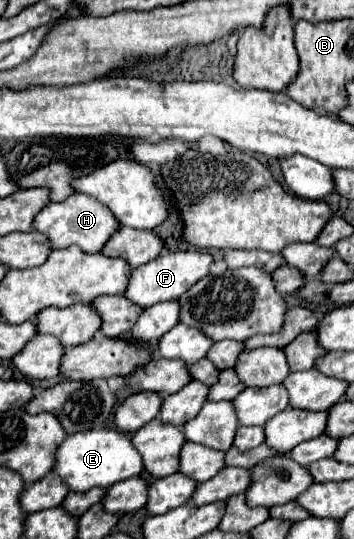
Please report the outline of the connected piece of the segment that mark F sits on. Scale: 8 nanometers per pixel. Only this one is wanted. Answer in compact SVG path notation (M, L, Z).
M200 250L164 252L152 262L142 264L136 270L132 270L132 278L124 296L128 300L134 300L134 304L142 304L144 308L158 302L166 302L166 300L176 300L178 296L182 296L188 288L192 288L198 280L202 280L208 274L212 262L214 258L210 252L200 252Z

